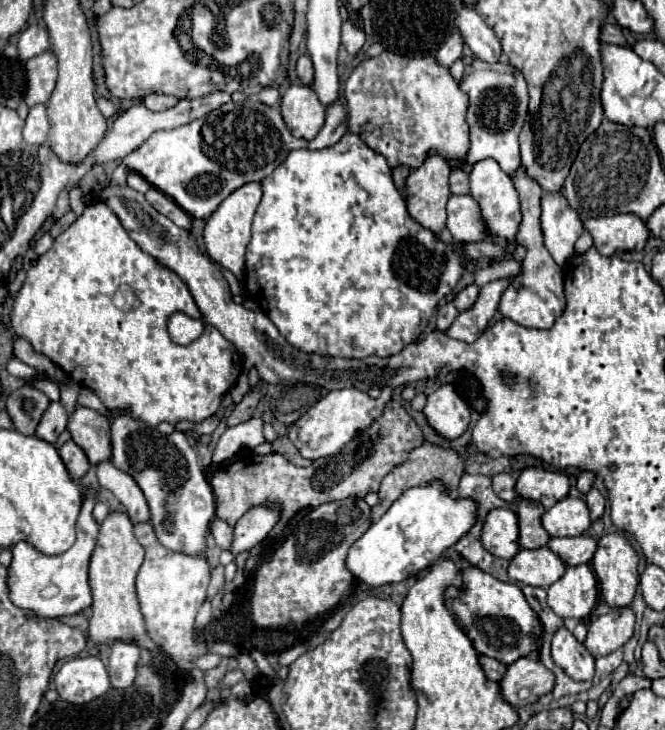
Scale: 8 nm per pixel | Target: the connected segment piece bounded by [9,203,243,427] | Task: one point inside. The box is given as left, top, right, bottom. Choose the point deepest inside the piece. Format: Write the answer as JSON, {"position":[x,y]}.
{"position":[96,304]}

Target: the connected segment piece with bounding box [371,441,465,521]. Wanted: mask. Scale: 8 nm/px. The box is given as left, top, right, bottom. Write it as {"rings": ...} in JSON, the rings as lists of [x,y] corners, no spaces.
{"rings":[[[423,443],[421,447],[413,449],[411,455],[407,457],[405,463],[401,463],[399,467],[395,467],[391,473],[385,475],[385,479],[381,481],[381,489],[379,489],[379,505],[371,509],[371,521],[379,521],[381,515],[391,507],[391,503],[409,487],[415,485],[425,485],[431,479],[441,479],[447,483],[449,491],[455,491],[459,487],[459,479],[465,473],[465,459],[455,451],[455,449],[445,449],[439,445],[431,445],[431,443]]]}

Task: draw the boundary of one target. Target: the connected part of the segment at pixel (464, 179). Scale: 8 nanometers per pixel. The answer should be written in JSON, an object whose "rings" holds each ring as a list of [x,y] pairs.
{"rings":[[[453,169],[449,183],[451,183],[451,193],[455,195],[469,193],[469,175],[463,169]]]}

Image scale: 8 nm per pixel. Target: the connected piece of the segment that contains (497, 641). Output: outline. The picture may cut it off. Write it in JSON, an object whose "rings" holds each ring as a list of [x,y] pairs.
{"rings":[[[477,567],[463,571],[463,583],[465,587],[459,591],[455,587],[445,591],[445,603],[481,655],[511,665],[539,647],[541,621],[515,583],[503,583]]]}

